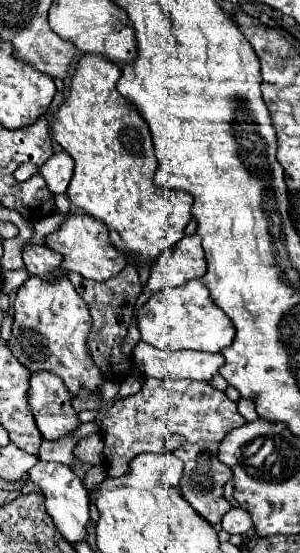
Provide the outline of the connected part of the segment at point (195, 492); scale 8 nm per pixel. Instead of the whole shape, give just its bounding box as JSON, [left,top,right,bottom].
[100,379,246,525]

